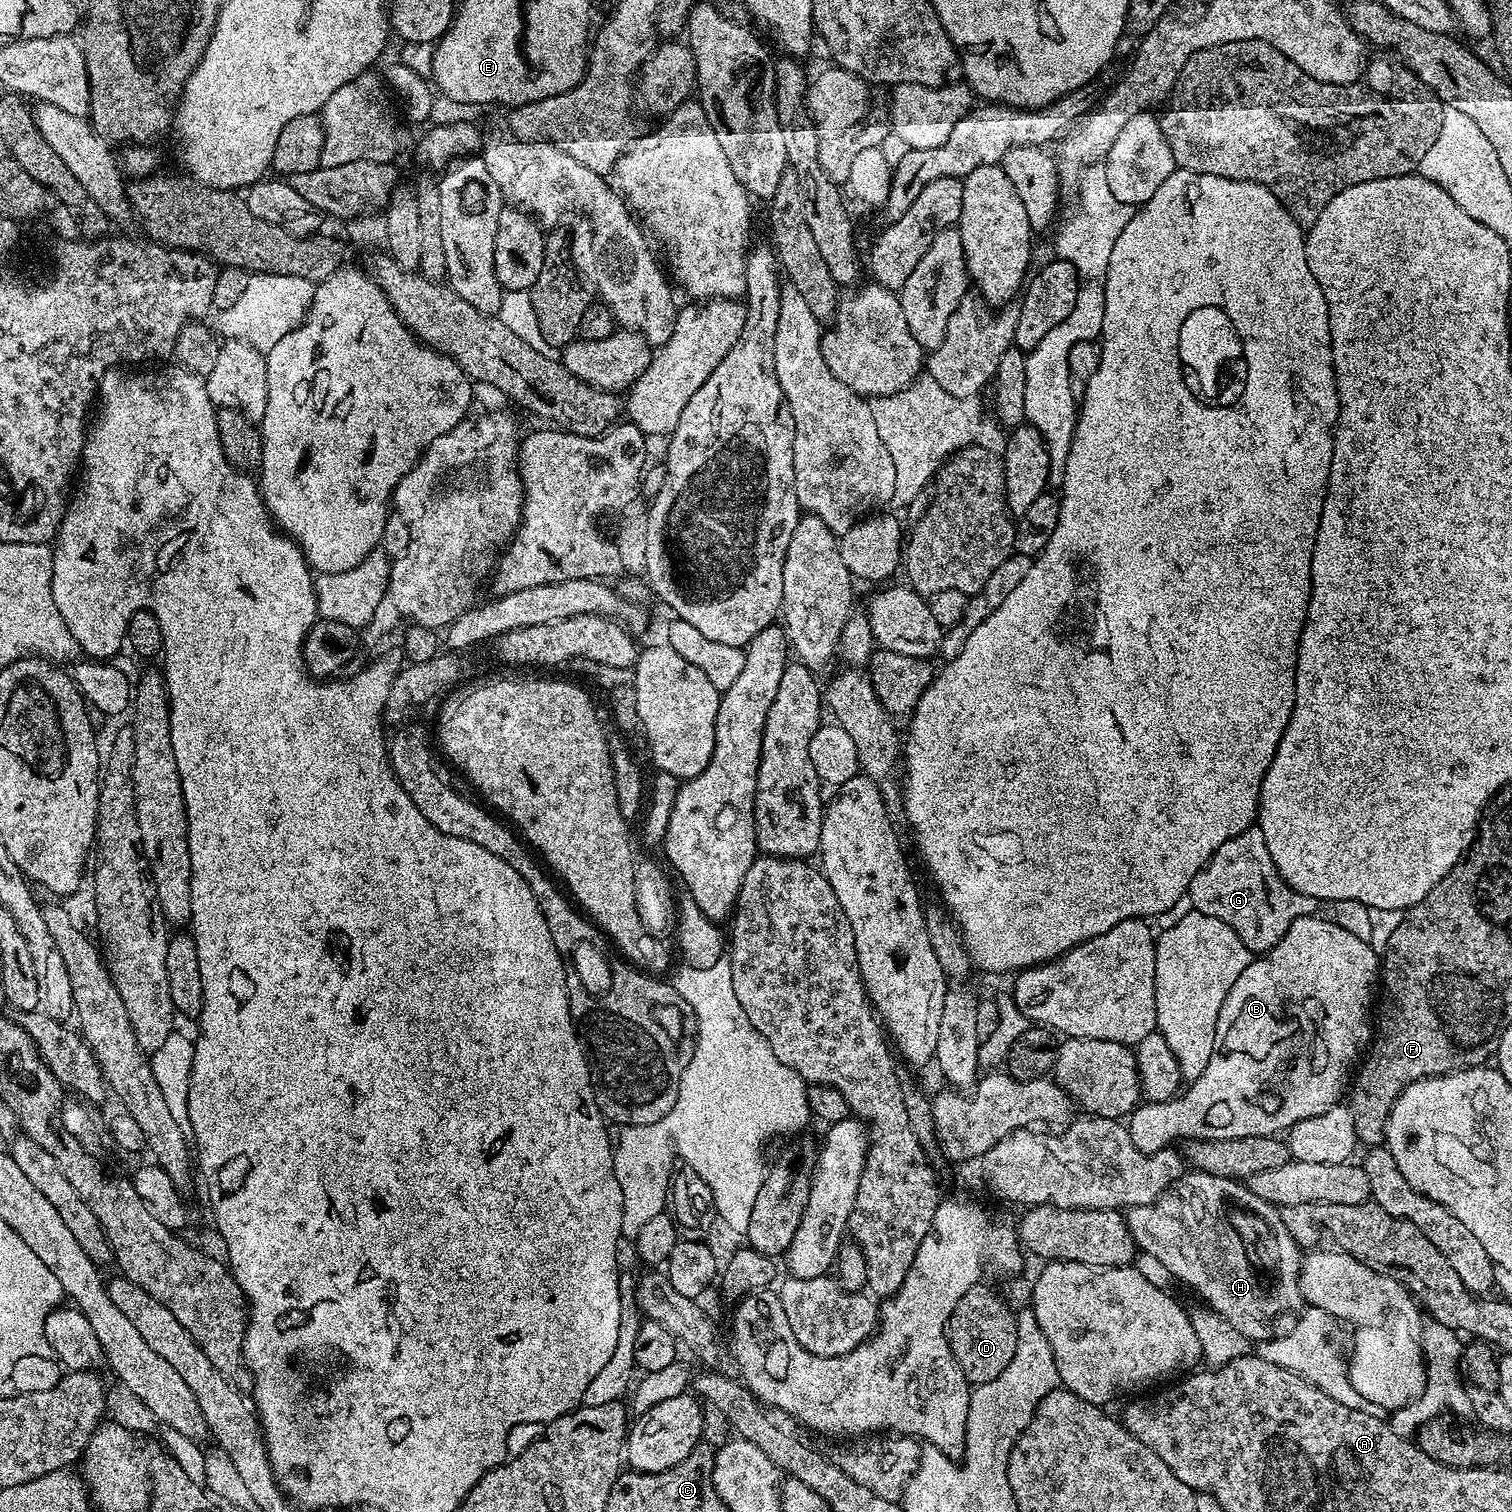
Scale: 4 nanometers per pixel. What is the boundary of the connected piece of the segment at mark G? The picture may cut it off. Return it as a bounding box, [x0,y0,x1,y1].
[1187,826,1318,954]

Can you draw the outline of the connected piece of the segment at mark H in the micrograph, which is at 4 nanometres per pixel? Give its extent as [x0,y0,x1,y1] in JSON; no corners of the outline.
[1126,1170,1302,1342]

